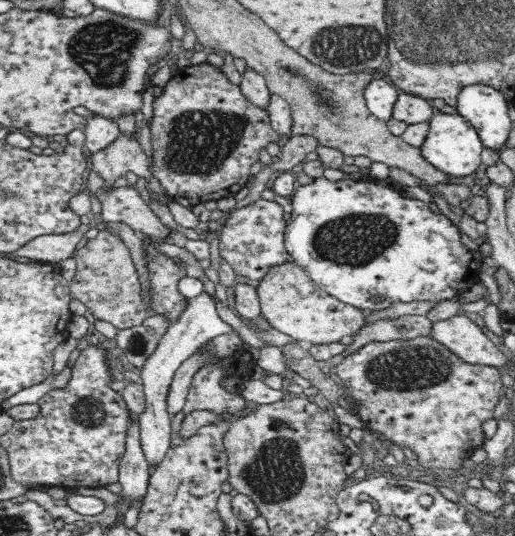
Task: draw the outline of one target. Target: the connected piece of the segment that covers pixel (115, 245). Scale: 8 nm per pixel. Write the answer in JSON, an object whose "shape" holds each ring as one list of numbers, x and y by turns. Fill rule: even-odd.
{"shape":[[107,231,99,232,84,248,74,253,75,274,69,283,73,298,91,311,96,323,113,324,118,330,141,325,148,318,137,269,131,260,129,248]]}

